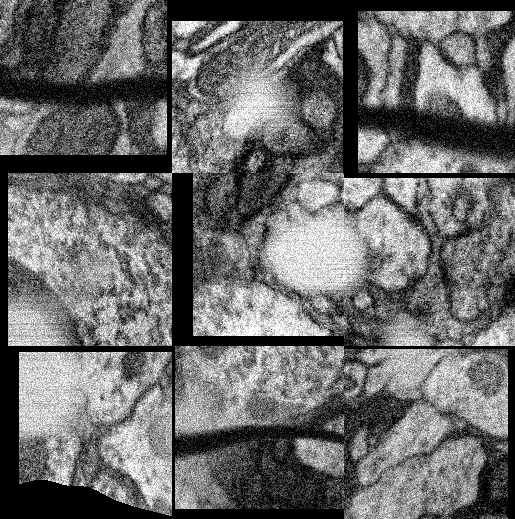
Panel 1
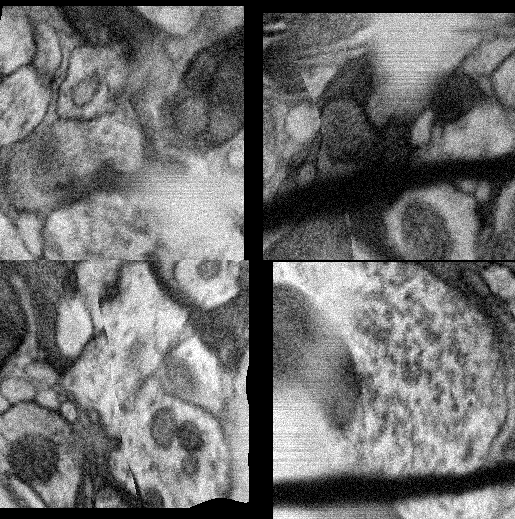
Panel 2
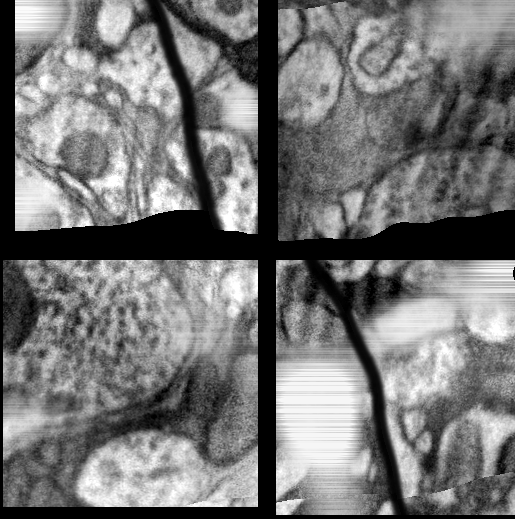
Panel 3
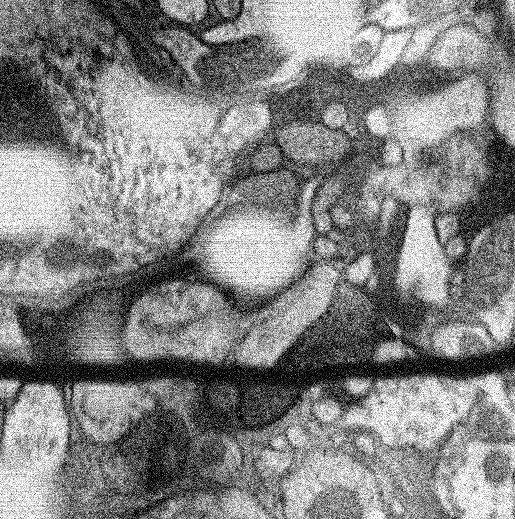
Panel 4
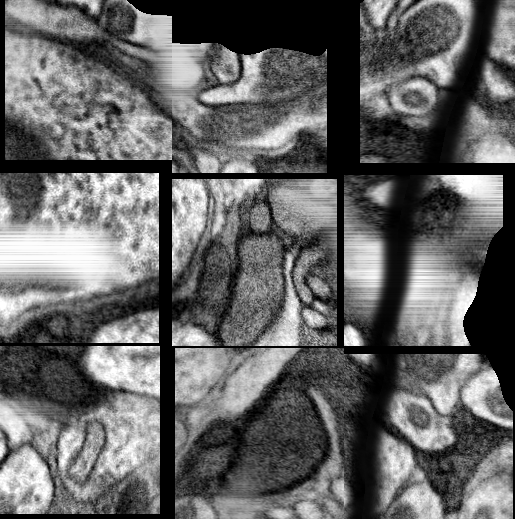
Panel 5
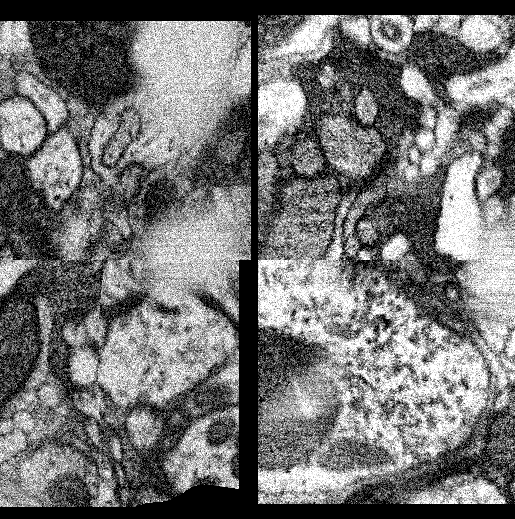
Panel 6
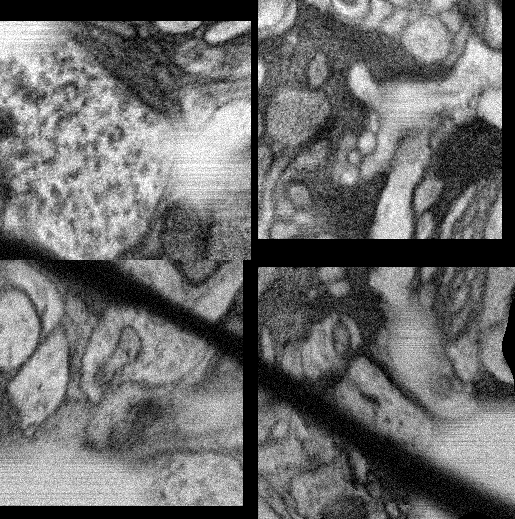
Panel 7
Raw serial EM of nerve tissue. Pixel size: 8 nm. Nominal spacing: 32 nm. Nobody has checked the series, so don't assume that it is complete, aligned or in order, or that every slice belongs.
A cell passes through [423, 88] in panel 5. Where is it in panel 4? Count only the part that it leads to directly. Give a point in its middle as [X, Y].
[362, 46]

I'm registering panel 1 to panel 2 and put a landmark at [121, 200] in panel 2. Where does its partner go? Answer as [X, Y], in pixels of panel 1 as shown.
[198, 298]

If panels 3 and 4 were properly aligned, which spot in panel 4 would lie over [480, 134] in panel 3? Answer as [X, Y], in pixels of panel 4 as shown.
[222, 476]

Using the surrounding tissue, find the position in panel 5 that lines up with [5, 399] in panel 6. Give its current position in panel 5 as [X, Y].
[285, 486]

